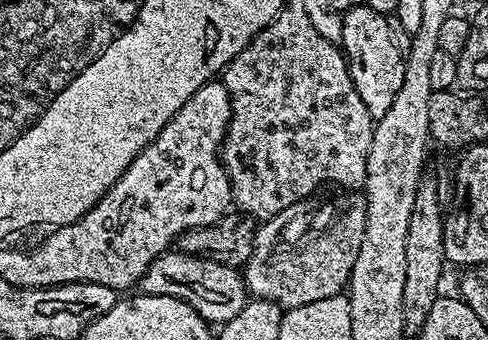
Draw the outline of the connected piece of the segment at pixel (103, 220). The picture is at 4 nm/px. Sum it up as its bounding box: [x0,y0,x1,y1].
[76,80,233,290]

